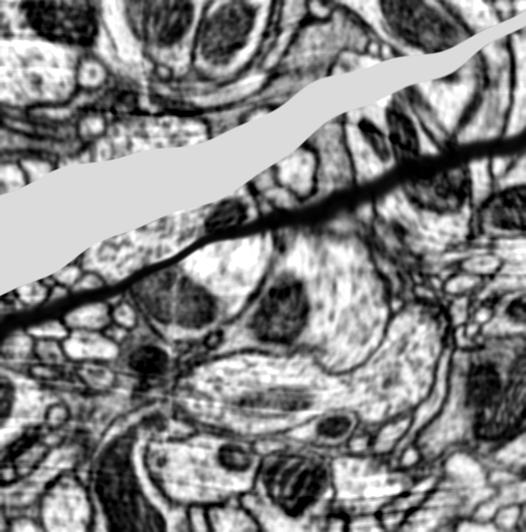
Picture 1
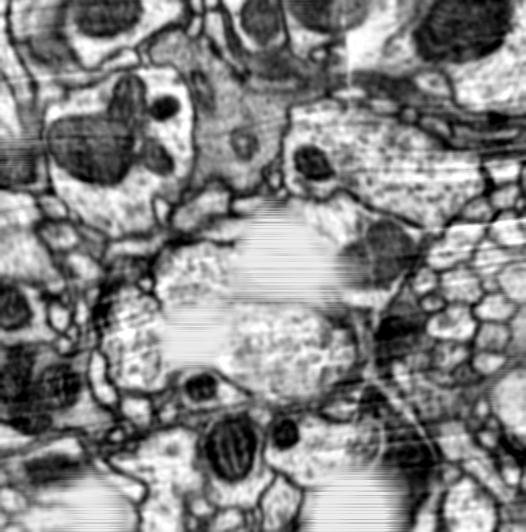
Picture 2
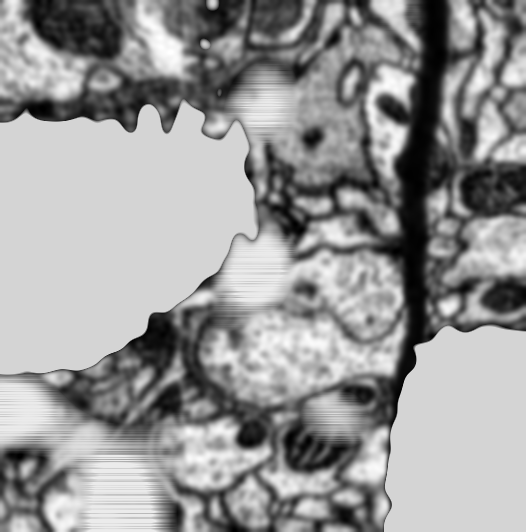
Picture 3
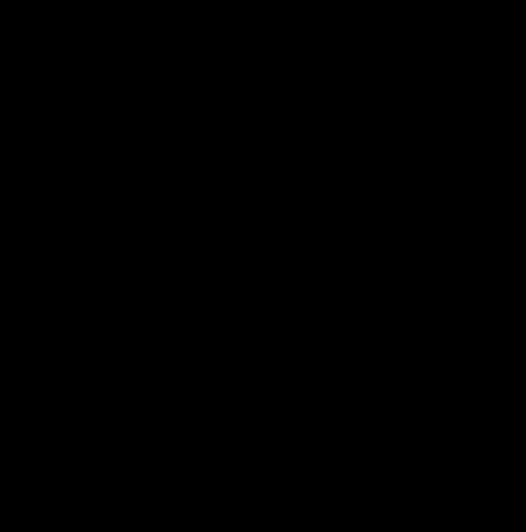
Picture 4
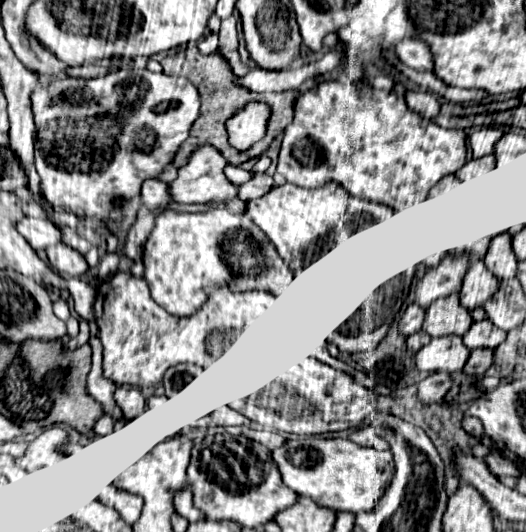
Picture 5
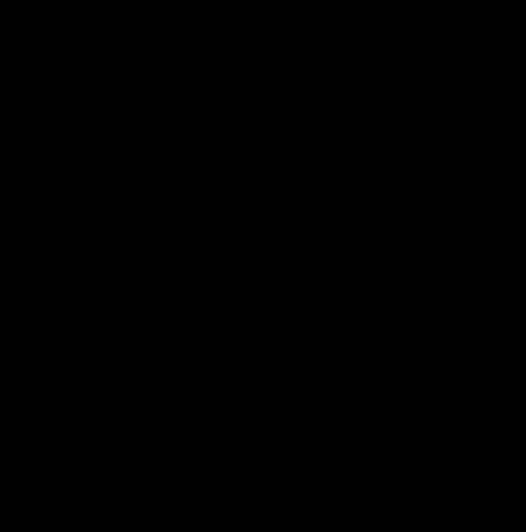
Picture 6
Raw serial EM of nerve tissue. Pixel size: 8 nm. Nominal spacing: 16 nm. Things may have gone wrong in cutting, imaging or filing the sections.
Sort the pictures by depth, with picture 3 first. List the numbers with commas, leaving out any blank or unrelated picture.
3, 2, 1, 5

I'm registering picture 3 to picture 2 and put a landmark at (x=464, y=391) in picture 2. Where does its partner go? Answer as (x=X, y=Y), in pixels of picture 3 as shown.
(x=80, y=399)

